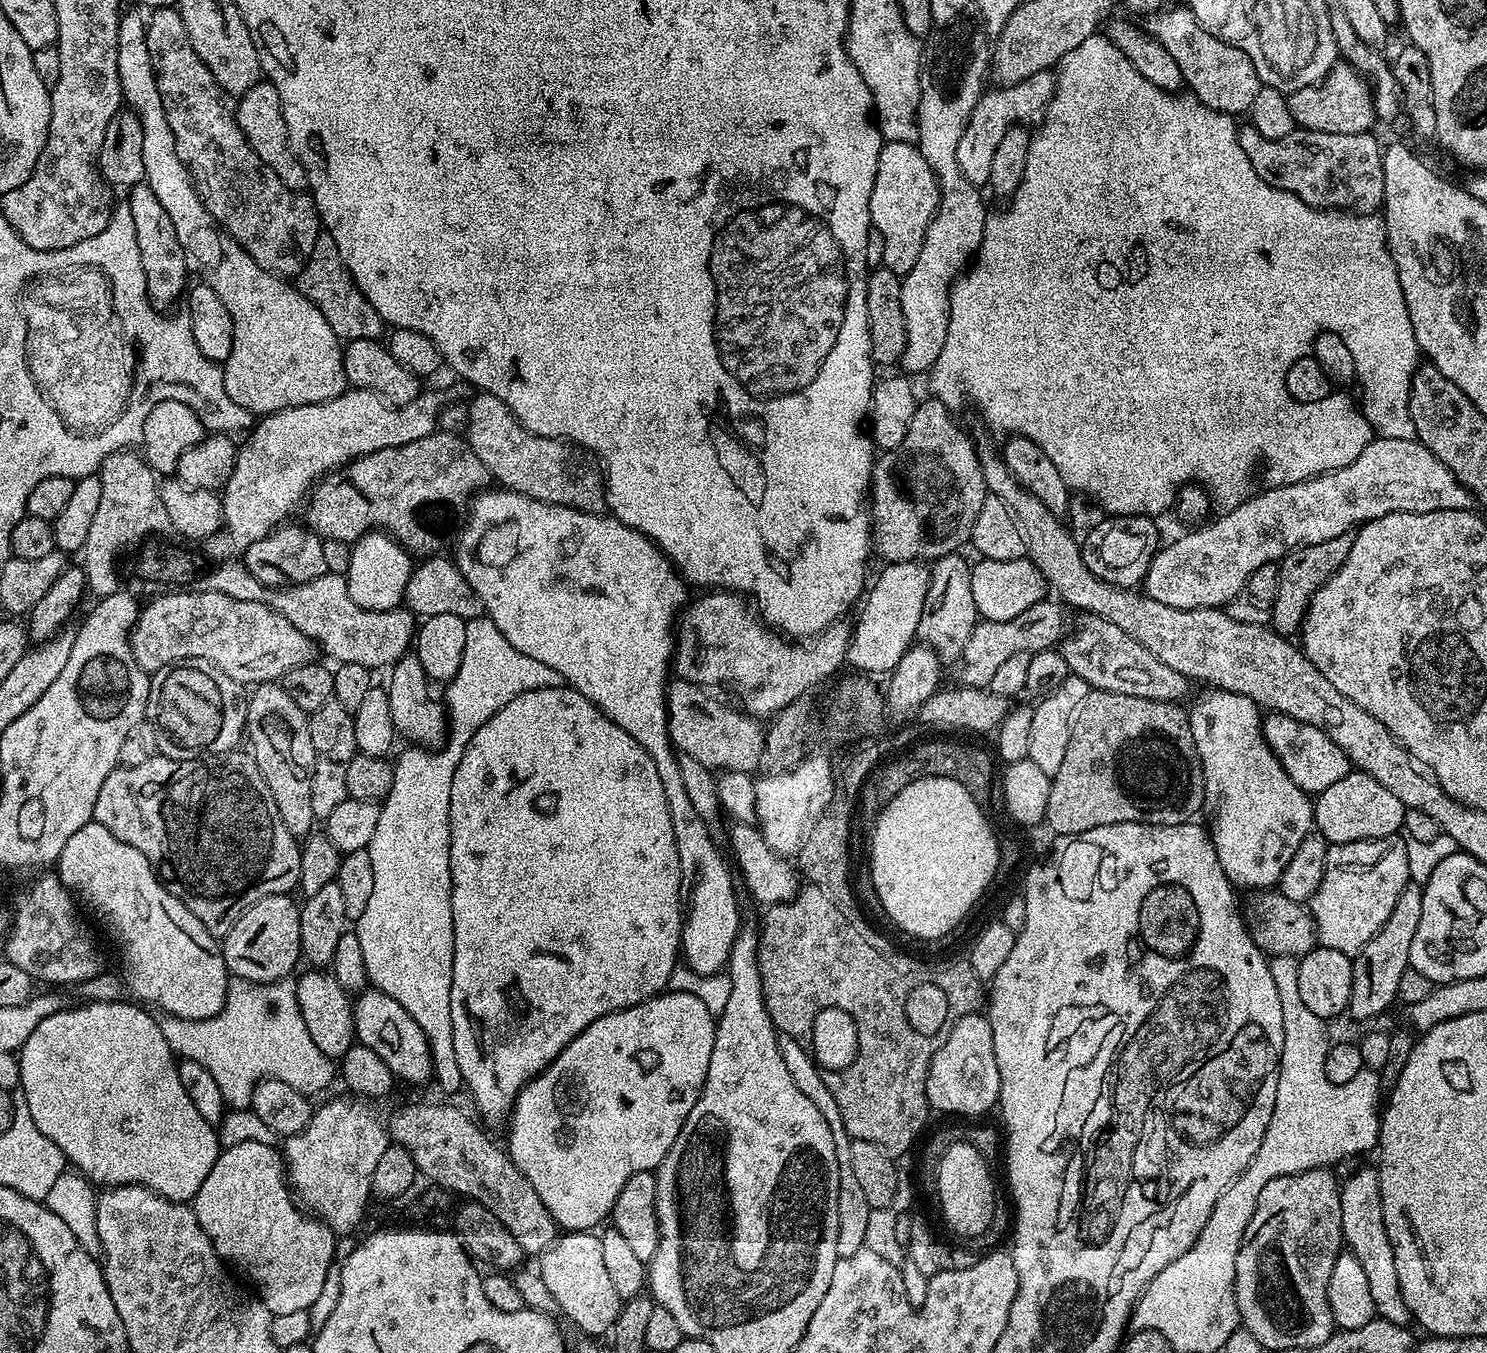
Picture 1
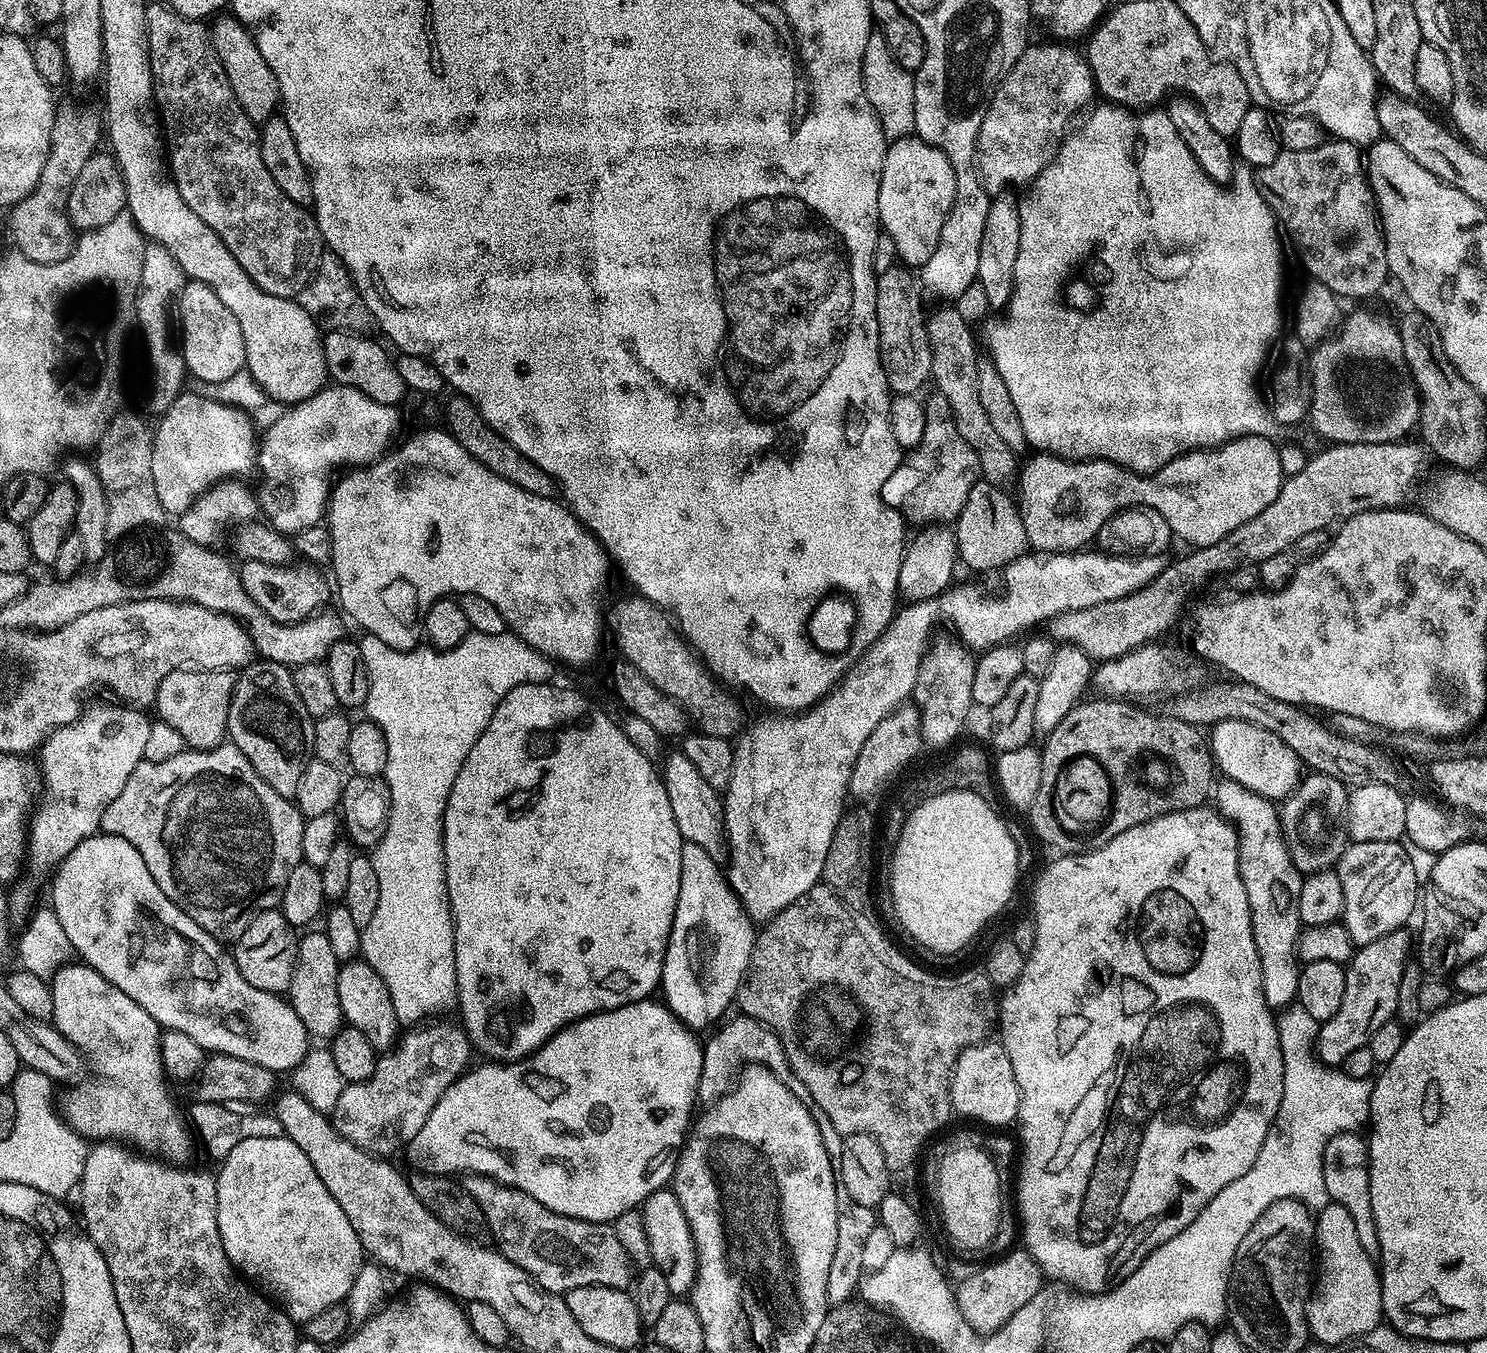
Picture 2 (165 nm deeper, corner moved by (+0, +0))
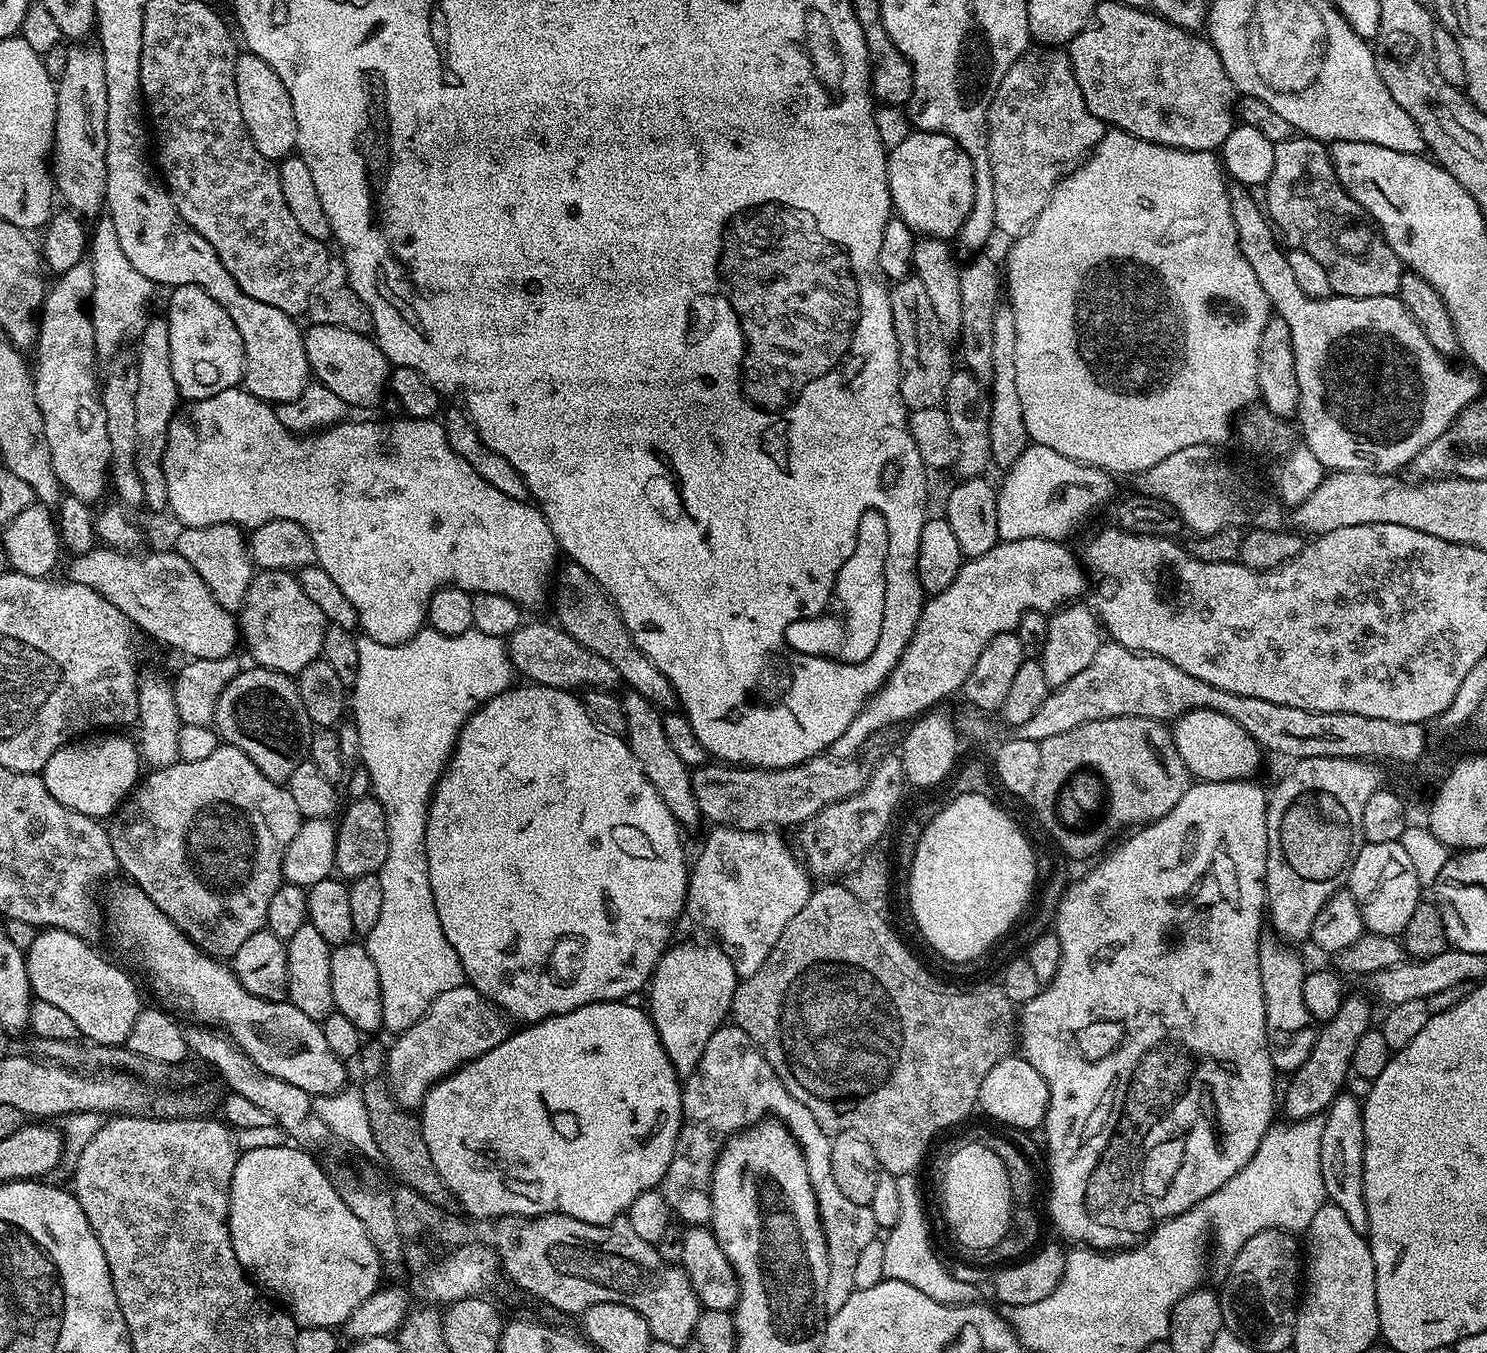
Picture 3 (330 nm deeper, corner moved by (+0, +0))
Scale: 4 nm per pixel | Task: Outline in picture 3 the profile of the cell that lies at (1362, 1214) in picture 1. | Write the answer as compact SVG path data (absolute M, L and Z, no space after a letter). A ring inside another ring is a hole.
M1341 1094L1323 1117L1320 1157L1324 1195L1350 1221L1358 1234L1367 1237L1368 1215L1364 1197L1364 1110L1361 1101L1351 1094Z

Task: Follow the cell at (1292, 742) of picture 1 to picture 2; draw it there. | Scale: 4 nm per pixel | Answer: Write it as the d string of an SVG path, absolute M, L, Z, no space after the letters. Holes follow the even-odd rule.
M1241 720L1218 722L1211 732L1210 747L1215 767L1219 771L1221 768L1227 779L1234 780L1273 802L1287 800L1301 784L1301 760L1290 746L1286 746L1286 742L1282 742L1282 738L1278 738L1278 734L1270 734L1270 730L1254 726L1254 722Z

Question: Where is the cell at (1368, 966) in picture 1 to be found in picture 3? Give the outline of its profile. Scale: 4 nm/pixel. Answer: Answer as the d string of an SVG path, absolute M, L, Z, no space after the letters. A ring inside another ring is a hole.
M1345 995L1338 1014L1323 1021L1321 1028L1324 1029L1316 1032L1316 1041L1310 1050L1310 1058L1306 1058L1306 1062L1302 1062L1302 1066L1291 1073L1289 1080L1292 1081L1285 1092L1283 1089L1282 1112L1284 1108L1285 1114L1288 1115L1285 1117L1292 1120L1308 1120L1312 1116L1327 1113L1336 1097L1345 1091L1354 1058L1354 1046L1358 1046L1358 1038L1362 1038L1362 1034L1366 1034L1373 1027L1373 1001L1367 995L1364 996Z

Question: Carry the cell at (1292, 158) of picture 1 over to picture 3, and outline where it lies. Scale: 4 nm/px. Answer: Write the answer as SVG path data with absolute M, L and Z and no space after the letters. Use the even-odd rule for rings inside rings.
M1303 134L1293 135L1292 139L1278 142L1275 146L1274 170L1263 189L1263 203L1266 215L1283 243L1289 249L1297 248L1310 254L1320 265L1326 266L1326 278L1330 278L1330 286L1337 296L1378 298L1397 295L1406 269L1384 241L1380 229L1372 223L1368 211L1358 206L1358 202L1354 202L1338 182L1329 149L1321 141Z

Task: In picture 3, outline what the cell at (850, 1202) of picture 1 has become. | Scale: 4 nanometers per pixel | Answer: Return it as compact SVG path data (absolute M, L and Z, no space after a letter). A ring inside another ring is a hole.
M723 1024L718 1031L715 1031L711 1035L710 1041L706 1042L706 1048L702 1050L702 1058L698 1062L696 1069L690 1073L683 1081L682 1091L680 1093L682 1098L682 1114L684 1115L680 1119L680 1133L676 1139L676 1145L674 1146L674 1154L670 1158L670 1166L666 1170L664 1179L660 1181L658 1185L658 1191L660 1191L666 1198L666 1202L672 1208L673 1213L677 1217L680 1216L685 1221L683 1222L688 1226L704 1226L711 1221L712 1218L712 1193L710 1191L710 1185L712 1183L712 1171L716 1165L716 1159L718 1154L723 1150L725 1142L730 1139L731 1136L735 1136L738 1132L743 1132L745 1128L751 1128L754 1124L759 1124L761 1120L772 1117L775 1118L788 1127L788 1131L792 1133L792 1137L800 1143L800 1149L804 1152L804 1161L806 1162L806 1170L810 1174L810 1182L812 1183L812 1189L816 1195L816 1205L818 1206L818 1214L820 1215L820 1225L824 1227L824 1238L826 1240L826 1250L828 1251L828 1265L830 1266L830 1274L826 1278L826 1290L824 1291L824 1314L825 1317L838 1314L838 1310L842 1310L842 1305L846 1303L846 1298L850 1298L850 1294L855 1292L858 1287L858 1281L856 1281L856 1271L860 1268L860 1259L864 1256L864 1251L872 1244L872 1239L878 1235L878 1229L874 1222L874 1214L871 1207L866 1204L859 1204L858 1202L850 1202L850 1198L846 1198L846 1194L842 1194L842 1190L838 1190L838 1182L834 1182L834 1170L830 1166L830 1150L832 1149L832 1141L829 1133L822 1130L822 1126L818 1126L818 1122L814 1118L814 1114L810 1114L810 1110L806 1110L806 1106L802 1106L802 1102L798 1102L798 1098L794 1098L794 1094L790 1094L790 1090L786 1090L786 1086L782 1086L782 1082L778 1078L778 1074L774 1074L774 1070L770 1066L770 1062L766 1062L766 1058L761 1052L758 1051L752 1045L752 1041L741 1027L735 1024Z

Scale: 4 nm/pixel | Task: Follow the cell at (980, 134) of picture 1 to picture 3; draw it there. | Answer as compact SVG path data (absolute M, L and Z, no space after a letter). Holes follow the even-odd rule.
M1032 46L1006 70L988 111L988 153L994 170L997 229L1019 238L1042 214L1056 185L1104 136L1106 126L1090 114L1074 78L1067 51Z

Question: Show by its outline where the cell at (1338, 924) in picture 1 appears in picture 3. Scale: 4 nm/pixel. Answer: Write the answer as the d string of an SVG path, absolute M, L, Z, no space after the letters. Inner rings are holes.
M1399 842L1365 843L1354 858L1346 888L1358 902L1365 929L1383 936L1403 934L1406 922L1410 922L1414 910L1422 902L1418 874L1414 874L1414 865Z

